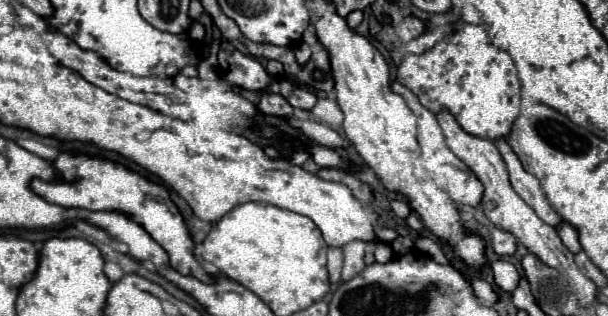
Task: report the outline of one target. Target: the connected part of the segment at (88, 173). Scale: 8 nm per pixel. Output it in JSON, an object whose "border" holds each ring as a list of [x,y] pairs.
{"border":[[[60,153],[54,161],[60,181],[32,181],[32,189],[46,199],[48,203],[62,205],[62,207],[78,207],[78,209],[104,209],[104,211],[124,211],[132,219],[136,219],[170,255],[170,263],[176,271],[188,273],[196,279],[210,279],[210,275],[202,269],[202,265],[194,257],[194,241],[184,225],[182,215],[178,213],[176,205],[170,201],[168,191],[144,179],[140,173],[134,173],[118,163],[98,159],[98,157],[84,157],[84,155],[68,155]]]}

